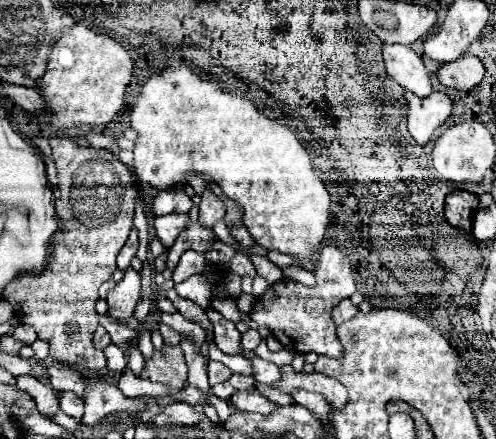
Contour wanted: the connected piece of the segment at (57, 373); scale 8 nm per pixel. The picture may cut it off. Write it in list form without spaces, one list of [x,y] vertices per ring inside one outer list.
[[[51,362],[47,366],[47,378],[49,378],[49,384],[55,390],[73,390],[79,396],[83,396],[85,380],[83,380],[83,376],[79,372],[71,370],[69,366],[65,366],[61,362]]]

